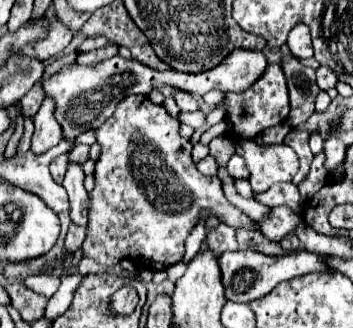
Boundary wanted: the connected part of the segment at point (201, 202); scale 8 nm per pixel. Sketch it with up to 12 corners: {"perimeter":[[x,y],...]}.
{"perimeter":[[144,95],[98,129],[84,257],[166,269],[210,209],[256,227]]}

